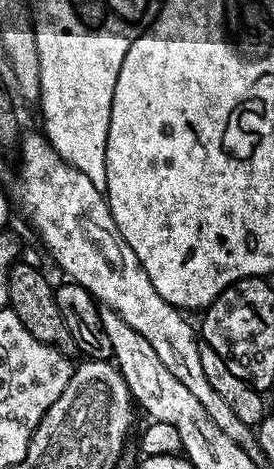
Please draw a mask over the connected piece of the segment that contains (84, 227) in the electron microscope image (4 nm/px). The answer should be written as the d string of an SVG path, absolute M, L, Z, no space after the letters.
M44 134L29 135L20 140L21 180L17 183L17 199L25 206L33 227L39 238L45 242L49 255L66 271L72 282L83 285L93 294L101 307L110 307L135 329L135 333L143 333L147 341L155 349L155 357L167 365L167 370L199 400L199 405L207 409L211 421L238 443L244 451L253 453L258 450L254 428L249 427L235 412L227 406L227 401L211 389L211 381L207 381L207 373L203 373L203 364L199 361L199 335L184 319L178 308L173 307L159 293L155 293L155 285L151 285L151 277L139 265L139 257L123 241L115 221L111 217L108 198L102 188L91 185L79 169L75 169L49 144Z

